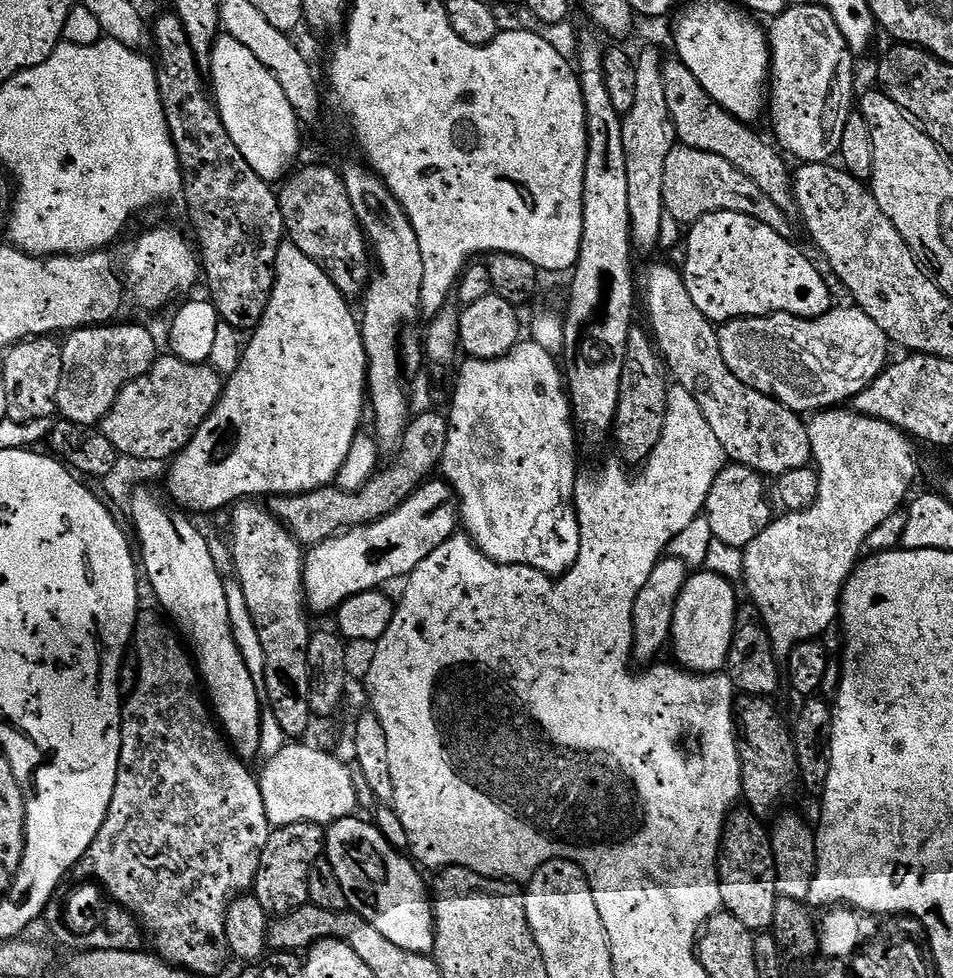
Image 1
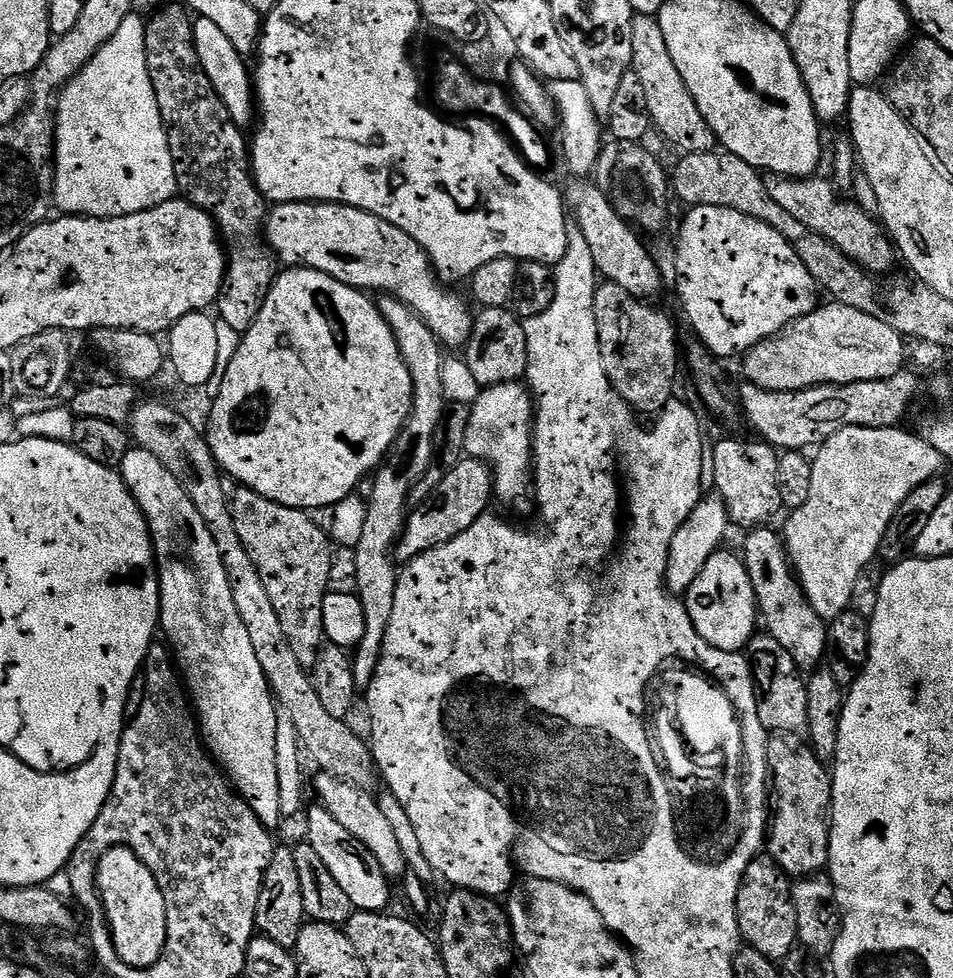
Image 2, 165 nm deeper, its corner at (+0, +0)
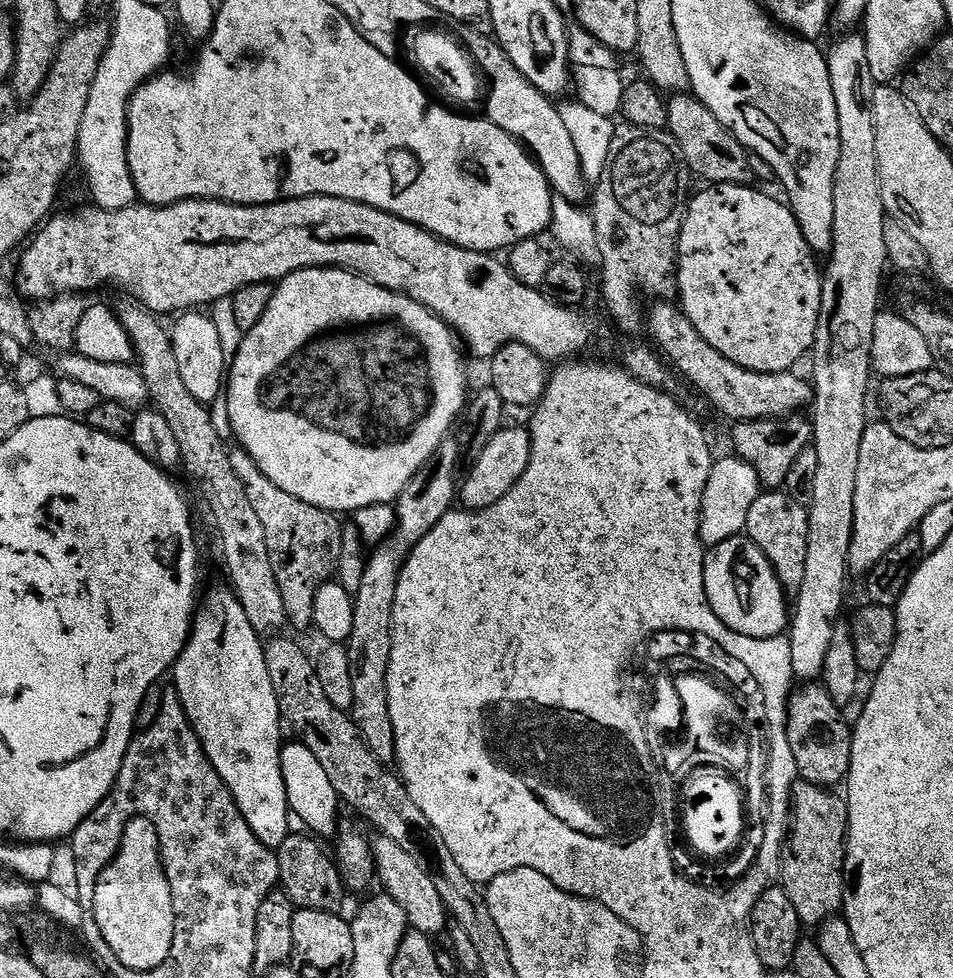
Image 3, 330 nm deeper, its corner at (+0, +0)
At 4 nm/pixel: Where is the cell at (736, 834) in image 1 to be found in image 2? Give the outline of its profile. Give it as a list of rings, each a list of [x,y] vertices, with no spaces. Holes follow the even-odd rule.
[[[761,854],[752,859],[746,874],[740,883],[738,898],[736,899],[736,917],[740,927],[741,941],[747,947],[758,950],[766,958],[774,962],[781,962],[792,952],[792,947],[798,944],[798,914],[794,914],[794,902],[792,901],[793,881],[780,869],[778,862],[767,854]]]

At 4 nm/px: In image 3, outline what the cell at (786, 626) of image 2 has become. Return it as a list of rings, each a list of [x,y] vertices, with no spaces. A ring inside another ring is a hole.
[[[768,490],[750,506],[746,535],[766,554],[776,571],[780,584],[789,593],[796,594],[806,575],[806,546],[808,545],[808,509],[798,506],[784,490]]]

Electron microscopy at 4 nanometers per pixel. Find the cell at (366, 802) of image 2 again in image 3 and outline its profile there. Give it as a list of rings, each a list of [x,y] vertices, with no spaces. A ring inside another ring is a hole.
[[[382,835],[375,837],[372,856],[376,860],[378,884],[384,887],[381,889],[386,895],[402,906],[409,925],[429,938],[443,933],[450,923],[450,917],[438,889],[434,887],[434,882],[430,882],[430,874],[426,874],[426,870],[422,870],[422,866],[418,866],[418,862],[414,862],[414,858],[410,858],[410,854],[398,846],[398,842],[390,842],[390,838]]]

